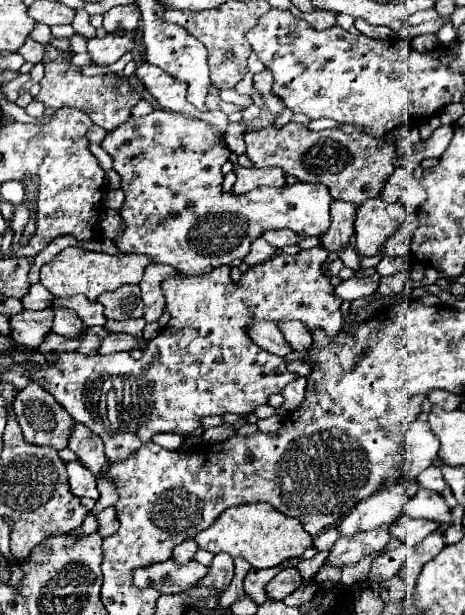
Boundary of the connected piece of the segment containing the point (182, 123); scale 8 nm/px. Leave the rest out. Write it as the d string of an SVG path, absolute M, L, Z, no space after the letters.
M155 109L145 117L131 117L129 123L109 131L101 147L113 157L115 171L121 177L121 191L125 193L123 207L119 211L123 219L121 235L115 237L115 245L121 253L149 255L155 263L167 263L185 275L207 275L209 271L231 265L235 259L243 261L255 239L267 229L291 229L301 235L321 237L331 223L329 205L331 195L325 185L283 185L283 187L259 187L245 195L223 193L221 183L223 164L229 159L229 147L223 133L207 121Z

